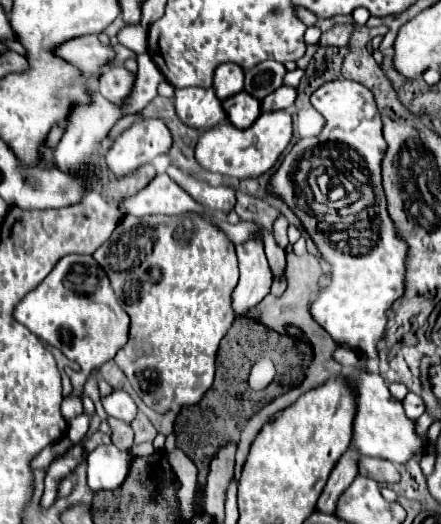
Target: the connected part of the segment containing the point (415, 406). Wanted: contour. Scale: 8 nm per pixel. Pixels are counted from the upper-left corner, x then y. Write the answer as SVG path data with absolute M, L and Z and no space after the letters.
M408 393L406 395L406 399L402 401L402 405L404 405L404 411L406 411L406 417L408 419L418 419L422 413L424 413L424 403L422 403L422 399L418 397L418 395L414 395L414 393Z

